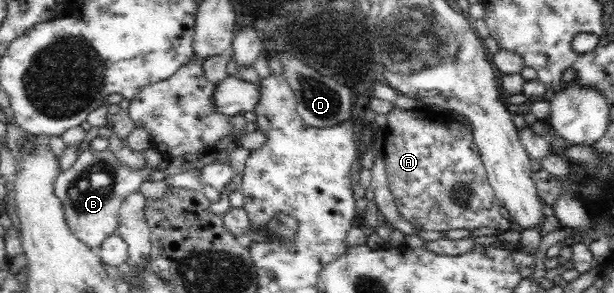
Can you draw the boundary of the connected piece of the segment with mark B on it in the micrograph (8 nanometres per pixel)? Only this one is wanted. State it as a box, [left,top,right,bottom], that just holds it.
[53,146,154,251]

